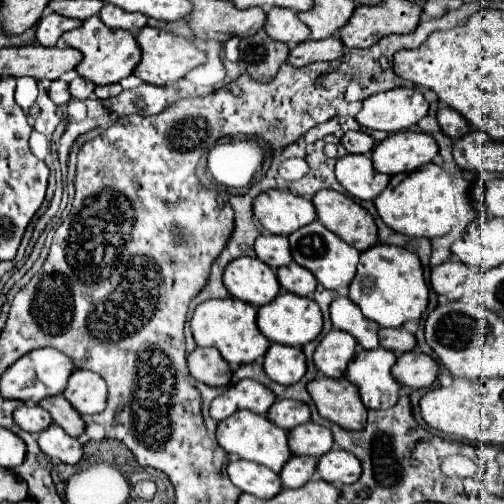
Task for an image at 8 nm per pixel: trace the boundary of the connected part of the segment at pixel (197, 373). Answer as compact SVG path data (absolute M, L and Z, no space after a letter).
M195 348L187 356L189 372L195 380L207 386L227 386L231 382L229 364L217 352L217 348Z

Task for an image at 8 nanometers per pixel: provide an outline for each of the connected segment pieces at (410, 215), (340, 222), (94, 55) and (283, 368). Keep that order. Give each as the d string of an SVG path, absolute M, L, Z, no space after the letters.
M433 162L407 174L395 188L393 188L393 184L389 184L381 192L381 196L375 198L375 208L381 216L381 220L389 228L393 228L395 232L401 232L405 236L411 236L411 238L443 236L457 222L457 208L455 208L451 176Z
M319 190L313 196L313 204L317 208L317 220L359 252L377 244L373 216L353 202L353 198L335 190Z
M91 16L89 20L83 22L81 28L75 28L63 36L63 40L71 46L77 48L83 54L81 64L75 68L83 78L91 80L93 84L115 84L135 70L135 66L141 60L141 48L135 40L135 36L127 30L111 30L107 28L99 16Z
M271 344L263 358L263 370L273 382L279 382L283 386L295 384L307 370L305 356L297 346Z

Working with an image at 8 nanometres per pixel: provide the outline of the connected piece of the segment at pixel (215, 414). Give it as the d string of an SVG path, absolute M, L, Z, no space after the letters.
M241 380L229 386L221 396L211 402L211 418L221 422L237 410L251 410L255 414L265 414L275 402L275 394L255 380Z

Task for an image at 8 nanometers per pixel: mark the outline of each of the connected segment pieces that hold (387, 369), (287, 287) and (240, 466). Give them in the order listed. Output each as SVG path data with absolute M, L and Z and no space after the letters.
M375 348L359 352L347 366L347 380L351 380L361 394L367 408L391 408L399 398L399 384L391 376L391 366L395 364L395 354L391 350Z
M295 262L279 268L277 280L281 284L281 290L291 292L291 294L299 294L299 296L311 296L315 292L315 286L317 286L313 272L309 272L307 268L303 268Z
M231 460L227 464L227 474L241 492L253 494L263 500L273 498L281 490L281 478L257 462Z

